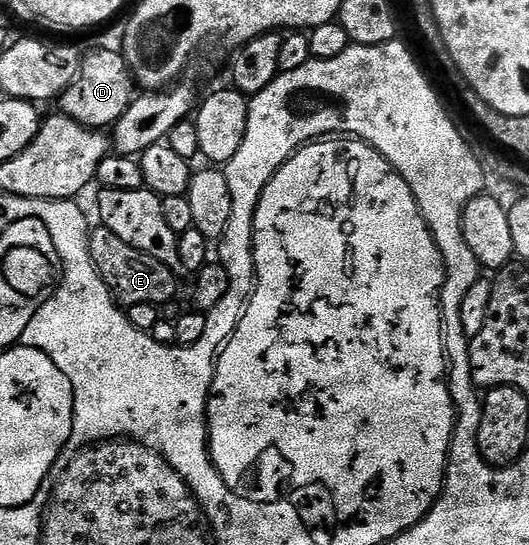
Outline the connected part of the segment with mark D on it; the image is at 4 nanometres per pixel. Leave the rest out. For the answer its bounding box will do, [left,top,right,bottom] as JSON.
[59,50,135,128]

